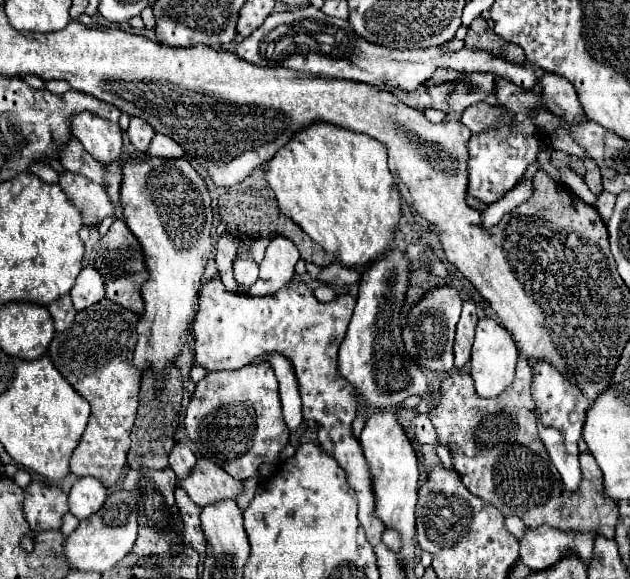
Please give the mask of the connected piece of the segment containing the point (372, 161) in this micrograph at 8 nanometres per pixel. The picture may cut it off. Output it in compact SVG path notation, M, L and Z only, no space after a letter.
M315 123L315 125L309 125L309 127L303 127L301 133L293 135L291 141L287 141L277 153L275 157L267 163L267 169L265 169L265 179L269 183L269 187L275 191L275 197L279 201L279 209L281 213L285 213L287 217L291 217L297 225L301 225L301 229L313 239L317 241L319 245L325 245L325 249L329 253L333 253L343 265L351 267L351 265L369 265L369 261L375 261L379 255L383 255L387 249L393 247L393 231L401 219L401 193L395 185L395 181L391 179L391 173L389 173L389 167L387 167L387 153L385 153L385 147L379 143L379 141L373 141L369 135L365 133L355 133L355 131L349 131L349 129L343 129L339 125L331 125L331 123Z

